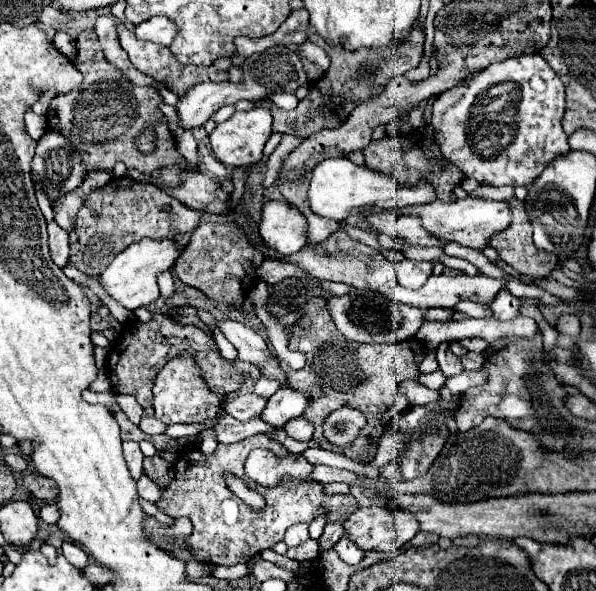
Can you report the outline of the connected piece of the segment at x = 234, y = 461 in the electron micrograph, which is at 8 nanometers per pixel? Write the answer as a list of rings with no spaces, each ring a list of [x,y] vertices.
[[[256,434],[234,444],[218,444],[216,454],[212,456],[200,454],[196,450],[180,452],[178,462],[174,464],[176,476],[168,484],[168,488],[164,488],[158,508],[168,516],[174,516],[174,518],[188,516],[192,520],[194,530],[188,536],[186,544],[194,560],[206,562],[206,564],[222,564],[222,566],[246,564],[262,550],[272,548],[276,542],[280,542],[284,538],[284,532],[292,524],[298,524],[298,522],[310,524],[320,512],[326,512],[328,522],[342,522],[358,508],[358,502],[352,494],[330,496],[324,492],[324,486],[320,482],[284,478],[276,488],[264,488],[264,486],[258,486],[256,482],[248,482],[252,490],[258,490],[266,498],[266,508],[262,512],[252,512],[238,496],[234,496],[228,490],[224,482],[224,472],[228,470],[244,478],[244,460],[254,448],[268,448],[278,456],[288,454],[280,444],[272,442],[266,434]]]

